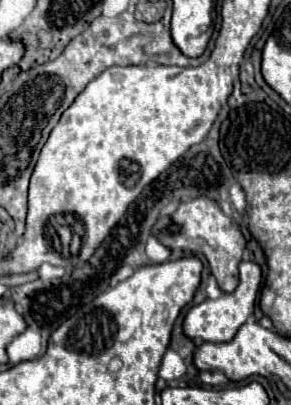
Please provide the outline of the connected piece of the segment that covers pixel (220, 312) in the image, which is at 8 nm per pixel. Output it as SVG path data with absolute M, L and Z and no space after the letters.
M241 262L239 264L239 286L231 294L221 294L215 300L205 300L197 306L191 306L183 320L183 334L191 340L229 342L237 334L237 330L251 318L259 286L261 286L261 268L255 262Z

